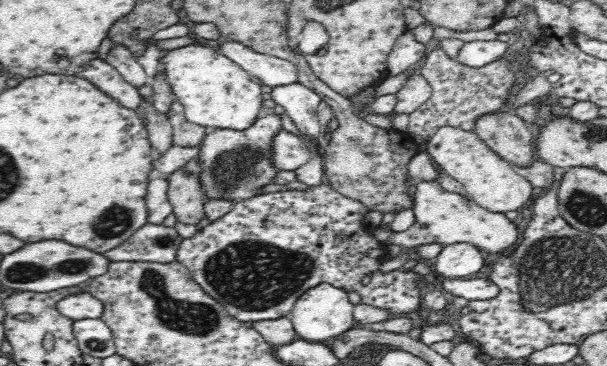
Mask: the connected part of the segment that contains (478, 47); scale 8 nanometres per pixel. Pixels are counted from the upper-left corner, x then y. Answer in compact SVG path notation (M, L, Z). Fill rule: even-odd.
M500 40L465 42L458 52L458 60L466 66L480 68L504 56L508 52L507 42Z

